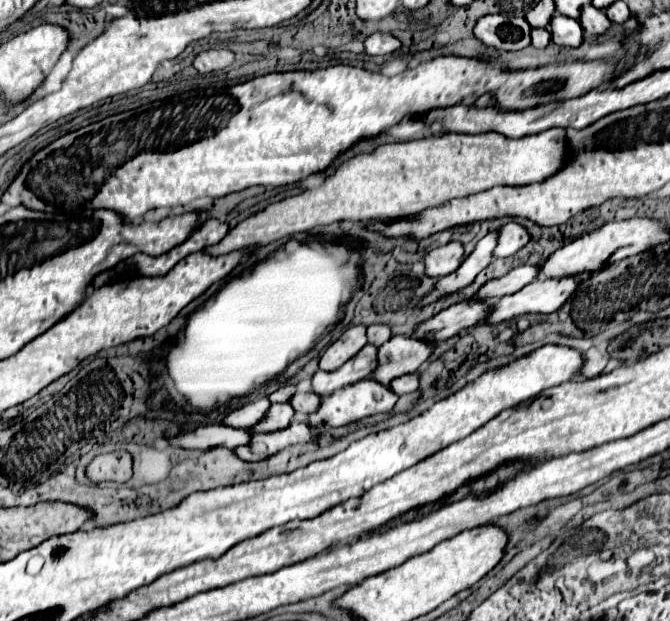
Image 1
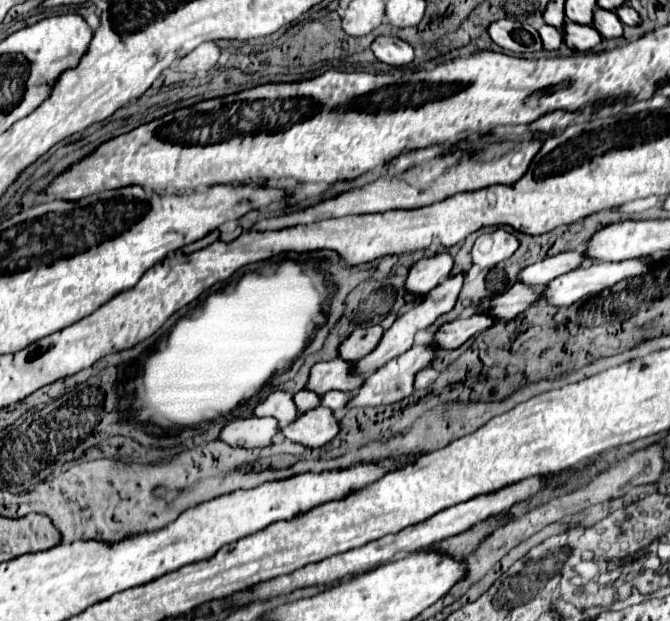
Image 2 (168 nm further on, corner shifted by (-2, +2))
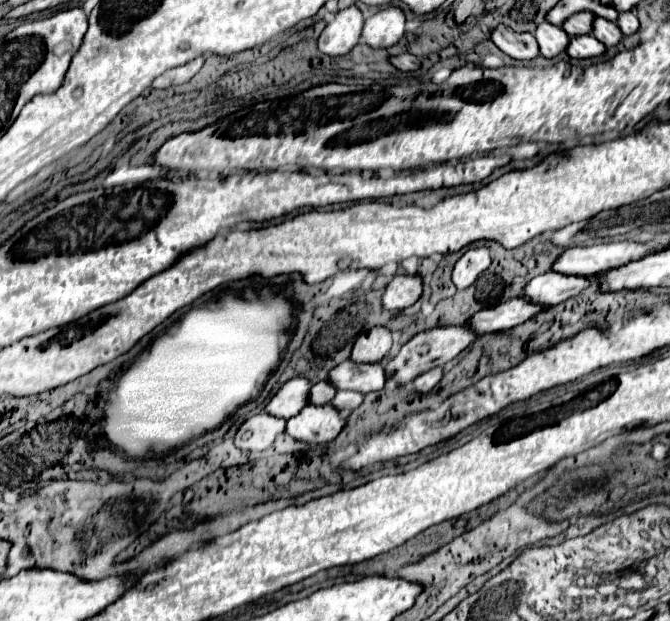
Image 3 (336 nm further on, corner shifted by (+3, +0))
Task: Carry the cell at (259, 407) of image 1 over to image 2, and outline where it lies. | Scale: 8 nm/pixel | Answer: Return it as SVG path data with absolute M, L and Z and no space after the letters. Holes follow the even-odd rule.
M274 392L270 394L262 404L254 408L254 416L272 416L278 420L280 426L288 426L296 418L296 406L292 402L292 396L286 392Z

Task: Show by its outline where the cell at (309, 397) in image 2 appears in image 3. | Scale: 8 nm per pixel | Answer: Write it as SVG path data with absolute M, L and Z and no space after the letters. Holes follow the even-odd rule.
M321 380L311 388L311 396L309 402L311 404L329 404L335 398L337 390L329 384L329 380Z

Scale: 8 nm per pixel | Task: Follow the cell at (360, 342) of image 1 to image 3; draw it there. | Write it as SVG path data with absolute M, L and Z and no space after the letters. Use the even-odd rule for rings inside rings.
M375 326L375 328L363 332L355 340L351 360L353 362L365 362L365 364L381 362L389 354L391 344L393 344L391 330L385 326Z

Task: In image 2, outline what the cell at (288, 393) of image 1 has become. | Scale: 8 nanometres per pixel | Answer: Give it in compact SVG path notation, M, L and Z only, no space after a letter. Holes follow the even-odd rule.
M340 358L330 360L330 362L318 362L312 366L306 388L310 388L310 392L318 392L324 394L328 390L342 390L342 392L352 392L354 388L362 386L362 376L354 376L350 372L352 364L344 362Z

